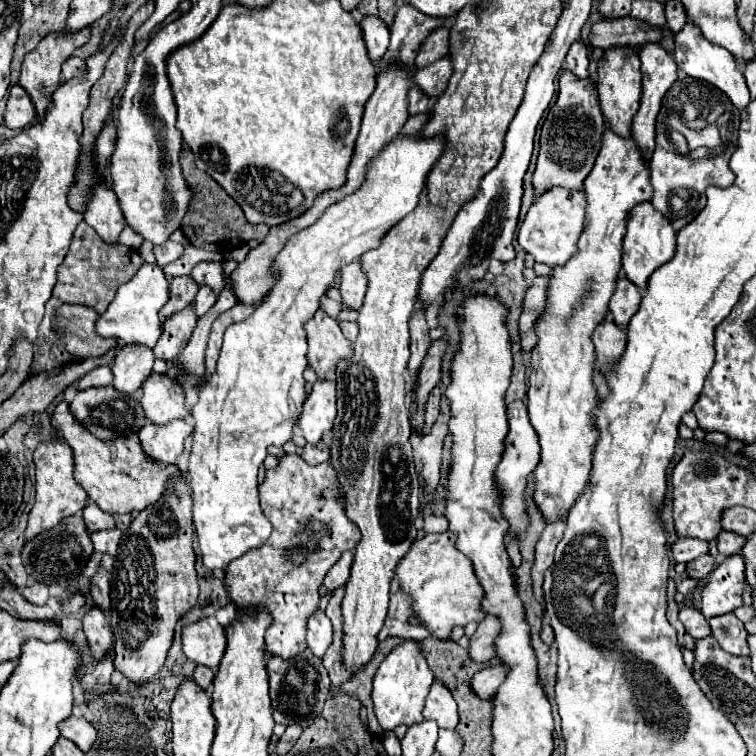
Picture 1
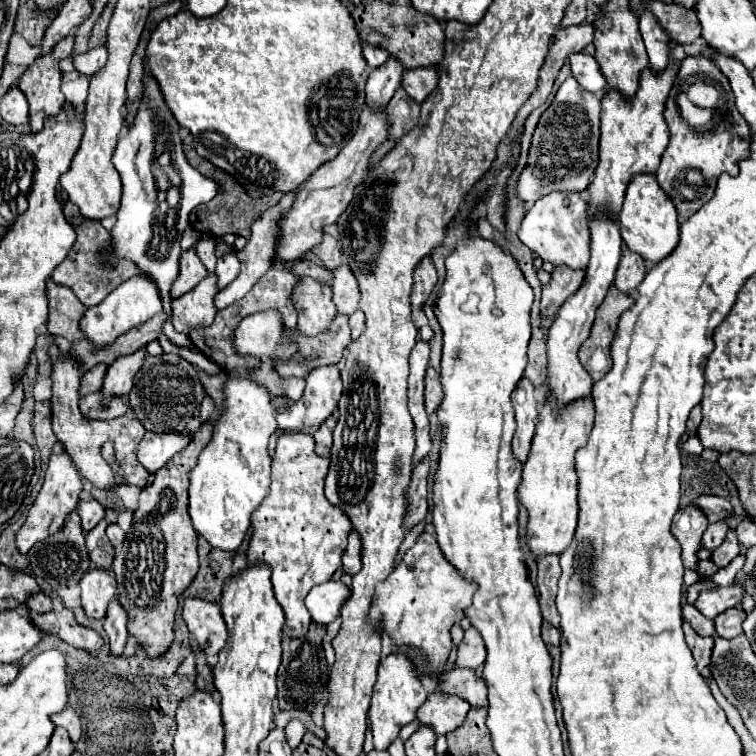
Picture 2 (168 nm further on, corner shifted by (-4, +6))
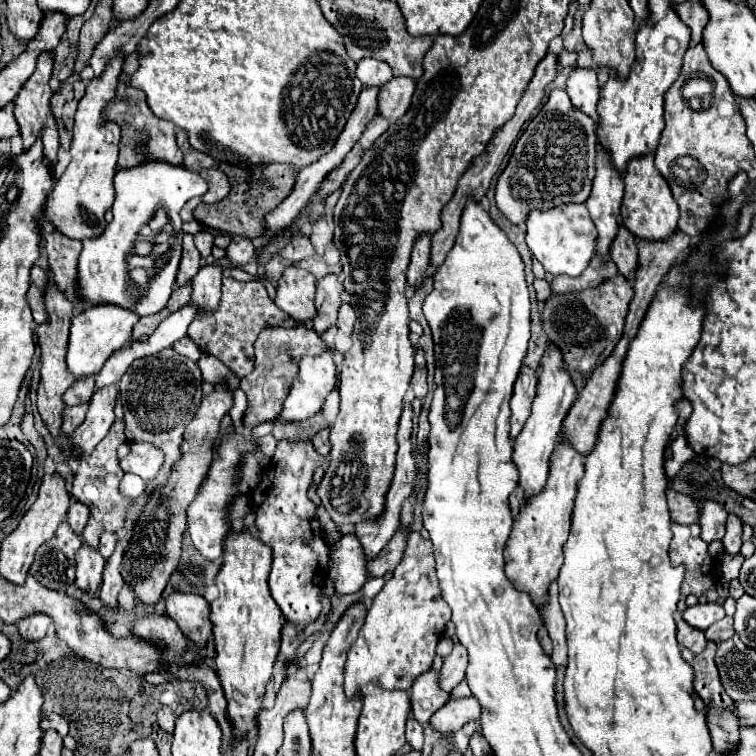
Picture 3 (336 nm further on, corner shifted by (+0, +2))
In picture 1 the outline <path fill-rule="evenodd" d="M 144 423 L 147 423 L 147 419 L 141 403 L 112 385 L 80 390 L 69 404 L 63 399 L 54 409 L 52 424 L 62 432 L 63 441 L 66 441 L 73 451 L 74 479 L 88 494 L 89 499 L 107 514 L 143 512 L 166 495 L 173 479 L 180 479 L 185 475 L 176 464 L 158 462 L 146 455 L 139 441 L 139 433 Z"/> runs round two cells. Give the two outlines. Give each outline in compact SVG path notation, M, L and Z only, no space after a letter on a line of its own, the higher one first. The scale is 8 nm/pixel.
M112 385L80 390L74 396L74 400L69 403L69 409L77 422L100 440L131 438L131 436L139 435L144 423L147 423L141 403Z
M66 400L60 401L52 415L52 424L62 432L62 439L72 448L74 479L103 512L107 514L132 514L153 507L162 499L169 483L185 475L176 464L166 464L150 458L140 445L139 435L128 439L100 440L91 435L71 415Z

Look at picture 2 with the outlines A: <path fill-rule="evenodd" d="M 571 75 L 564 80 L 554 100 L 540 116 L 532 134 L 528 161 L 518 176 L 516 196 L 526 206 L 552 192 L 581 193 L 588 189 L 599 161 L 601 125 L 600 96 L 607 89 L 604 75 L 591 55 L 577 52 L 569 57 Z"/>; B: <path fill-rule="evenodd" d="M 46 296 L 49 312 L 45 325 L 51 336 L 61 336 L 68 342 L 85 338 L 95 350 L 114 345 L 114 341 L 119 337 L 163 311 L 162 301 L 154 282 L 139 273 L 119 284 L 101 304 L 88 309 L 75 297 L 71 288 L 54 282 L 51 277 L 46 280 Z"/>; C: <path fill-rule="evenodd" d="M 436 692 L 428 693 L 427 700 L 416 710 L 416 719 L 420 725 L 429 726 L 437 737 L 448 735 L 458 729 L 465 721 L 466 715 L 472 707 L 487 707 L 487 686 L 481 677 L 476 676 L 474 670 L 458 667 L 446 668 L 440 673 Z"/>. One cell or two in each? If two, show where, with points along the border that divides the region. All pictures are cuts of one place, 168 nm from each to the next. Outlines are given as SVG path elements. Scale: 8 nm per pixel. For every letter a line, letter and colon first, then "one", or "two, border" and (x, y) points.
A: two, border (571, 76), (582, 88), (599, 96)
B: two, border (87, 309), (81, 315), (78, 323), (78, 329), (84, 337)
C: two, border (436, 692), (458, 695), (472, 706)

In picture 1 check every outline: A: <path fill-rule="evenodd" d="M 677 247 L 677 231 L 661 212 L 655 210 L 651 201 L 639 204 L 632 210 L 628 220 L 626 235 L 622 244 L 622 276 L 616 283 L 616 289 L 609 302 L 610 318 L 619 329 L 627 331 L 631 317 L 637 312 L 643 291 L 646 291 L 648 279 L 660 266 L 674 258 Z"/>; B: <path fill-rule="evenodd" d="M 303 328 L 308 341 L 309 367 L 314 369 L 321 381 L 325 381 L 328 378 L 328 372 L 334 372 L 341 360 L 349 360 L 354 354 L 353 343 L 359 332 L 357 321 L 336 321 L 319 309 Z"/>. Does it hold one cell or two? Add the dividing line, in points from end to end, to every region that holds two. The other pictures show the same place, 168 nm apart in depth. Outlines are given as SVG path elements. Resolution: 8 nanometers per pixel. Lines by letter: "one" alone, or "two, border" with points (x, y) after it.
A: two, border (622, 276), (628, 279), (641, 292)
B: two, border (339, 321), (338, 326), (341, 333), (353, 342)

